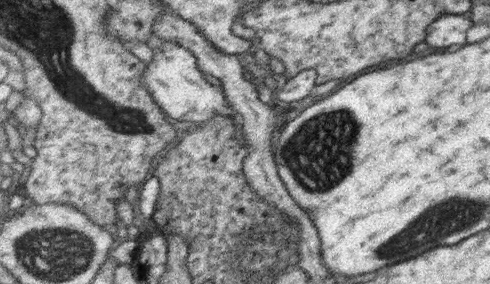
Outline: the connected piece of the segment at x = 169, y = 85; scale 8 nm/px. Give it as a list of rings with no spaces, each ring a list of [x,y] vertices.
[[[165,41],[159,50],[155,50],[152,61],[142,74],[143,86],[155,98],[157,105],[169,114],[171,119],[201,124],[209,122],[213,116],[227,116],[235,119],[240,114],[230,106],[223,86],[209,84],[200,70],[199,56],[180,44]]]

